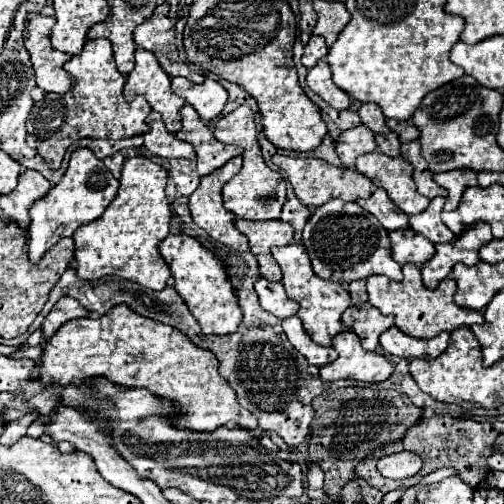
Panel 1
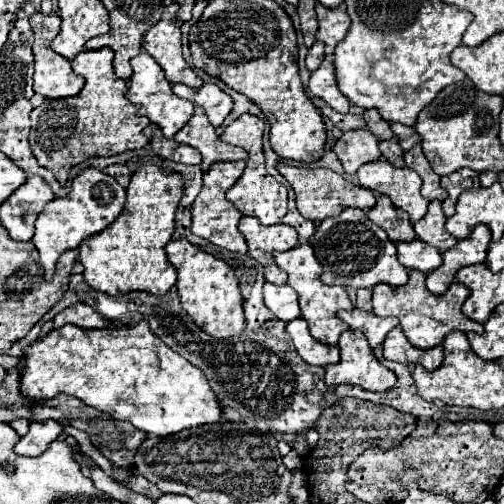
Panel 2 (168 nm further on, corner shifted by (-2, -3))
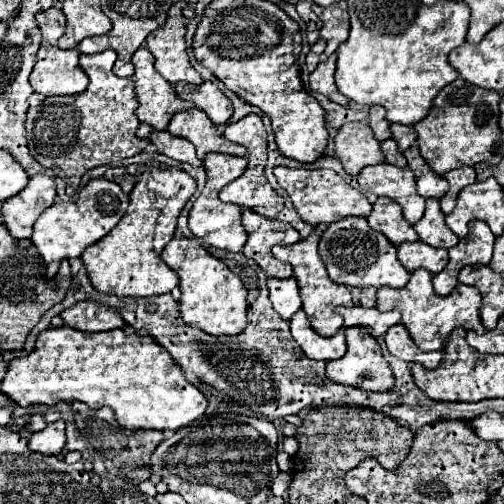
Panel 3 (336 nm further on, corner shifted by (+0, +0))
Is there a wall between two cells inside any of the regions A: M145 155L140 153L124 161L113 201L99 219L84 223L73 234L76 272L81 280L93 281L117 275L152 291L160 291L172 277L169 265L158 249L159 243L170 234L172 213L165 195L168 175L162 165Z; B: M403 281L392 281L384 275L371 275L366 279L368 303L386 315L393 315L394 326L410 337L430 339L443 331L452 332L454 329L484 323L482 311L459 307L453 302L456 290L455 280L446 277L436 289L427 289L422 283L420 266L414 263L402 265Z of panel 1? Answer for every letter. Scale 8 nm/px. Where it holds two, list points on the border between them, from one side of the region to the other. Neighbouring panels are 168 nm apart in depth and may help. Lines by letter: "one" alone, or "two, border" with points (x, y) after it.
A: one
B: one

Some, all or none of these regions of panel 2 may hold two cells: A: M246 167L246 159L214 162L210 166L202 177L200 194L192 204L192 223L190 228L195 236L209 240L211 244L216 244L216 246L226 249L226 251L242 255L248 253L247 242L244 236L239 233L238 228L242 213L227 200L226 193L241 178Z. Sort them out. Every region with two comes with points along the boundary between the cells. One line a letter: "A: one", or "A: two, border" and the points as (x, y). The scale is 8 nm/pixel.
A: one

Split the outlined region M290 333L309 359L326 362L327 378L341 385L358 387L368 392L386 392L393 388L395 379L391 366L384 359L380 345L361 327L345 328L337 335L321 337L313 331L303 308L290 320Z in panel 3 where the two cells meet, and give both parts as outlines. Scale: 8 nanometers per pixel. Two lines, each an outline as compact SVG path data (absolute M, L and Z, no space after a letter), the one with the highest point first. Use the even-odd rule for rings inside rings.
M303 308L291 317L290 333L309 359L328 362L341 359L341 356L346 353L344 330L331 337L321 337L311 328Z
M361 327L345 328L346 353L341 359L326 362L327 378L341 385L358 387L368 392L386 392L393 388L395 379L391 366L384 359L380 345Z

